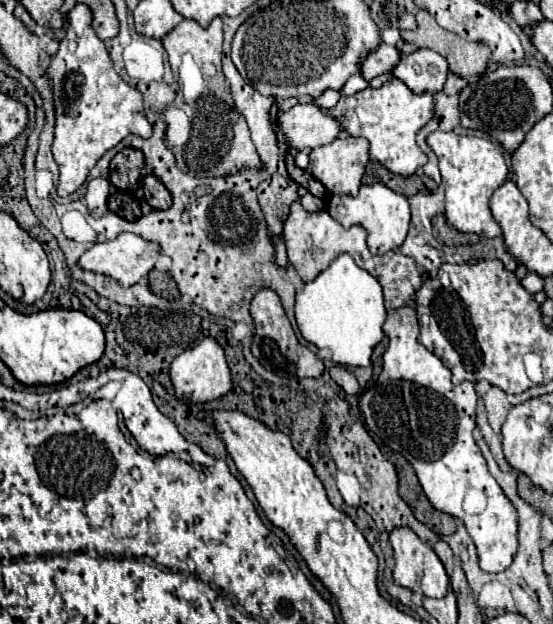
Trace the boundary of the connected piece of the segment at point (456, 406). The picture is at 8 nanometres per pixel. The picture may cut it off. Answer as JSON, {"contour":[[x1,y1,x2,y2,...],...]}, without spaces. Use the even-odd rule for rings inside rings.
{"contour":[[413,307,389,311,383,331,389,337,383,371,375,389,365,391,359,399,367,429,413,465,423,493,437,511,465,523,477,547,479,567,487,573,505,571,517,549,517,511,489,475,473,441,477,405,473,383,455,385,451,371,419,343,419,323]]}

